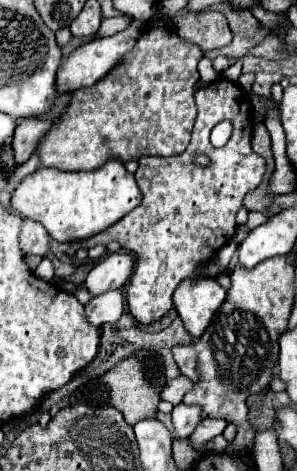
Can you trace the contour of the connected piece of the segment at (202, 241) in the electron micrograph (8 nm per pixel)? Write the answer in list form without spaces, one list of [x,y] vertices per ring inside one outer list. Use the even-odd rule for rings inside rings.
[[[218,78],[216,82],[210,82],[208,86],[204,86],[196,92],[196,106],[198,106],[198,116],[194,122],[192,140],[190,140],[184,154],[170,156],[170,158],[142,156],[138,160],[140,166],[138,166],[134,176],[136,176],[136,182],[144,194],[138,208],[134,208],[130,214],[126,214],[122,220],[118,220],[110,228],[102,230],[100,234],[94,234],[86,240],[70,242],[70,248],[68,248],[68,256],[74,256],[80,248],[92,248],[96,244],[110,244],[112,240],[116,240],[122,244],[124,250],[134,252],[136,264],[134,264],[134,276],[130,276],[128,286],[126,286],[126,304],[128,304],[128,312],[140,324],[150,324],[150,322],[160,320],[172,308],[172,294],[174,294],[176,286],[184,278],[198,276],[200,274],[198,268],[202,264],[208,264],[212,260],[212,256],[234,236],[236,212],[242,206],[242,198],[244,198],[244,194],[252,192],[262,182],[262,176],[264,176],[264,164],[266,162],[250,146],[250,138],[252,138],[250,112],[252,110],[250,110],[248,94],[236,82],[230,82],[226,78]],[[222,120],[232,122],[232,126],[234,126],[232,138],[228,140],[226,146],[212,148],[210,130]],[[194,154],[208,154],[210,166],[208,168],[196,166],[192,162]]]

